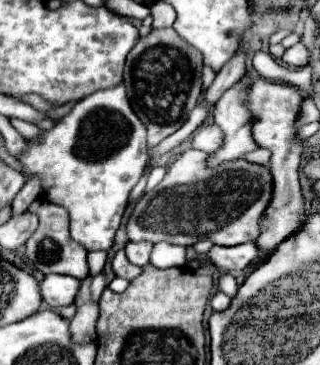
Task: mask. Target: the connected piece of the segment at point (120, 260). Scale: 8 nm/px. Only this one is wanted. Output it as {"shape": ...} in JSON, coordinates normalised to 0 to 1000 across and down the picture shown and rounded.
{"shape":[[[375,685],[375,690],[356,701],[356,712],[350,712],[350,740],[356,740],[363,756],[394,762],[394,767],[419,767],[419,762],[431,762],[431,756],[444,751],[444,734],[431,734],[431,729],[419,729],[419,723],[406,723],[406,718],[394,712],[388,685]]]}

